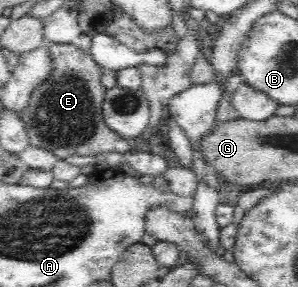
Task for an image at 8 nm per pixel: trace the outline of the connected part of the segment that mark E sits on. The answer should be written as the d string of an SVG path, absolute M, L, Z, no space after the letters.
M52 44L47 48L53 66L48 78L31 90L20 113L29 143L52 151L60 160L71 154L126 153L132 142L111 130L103 117L103 101L108 89L103 86L101 66L89 51L75 45Z

